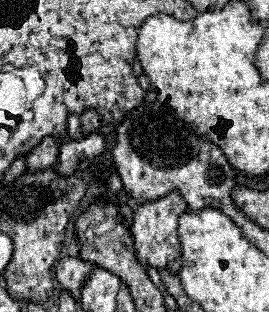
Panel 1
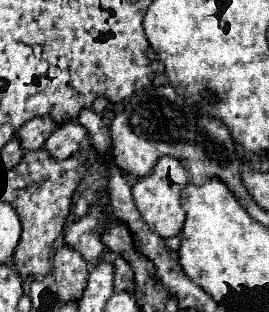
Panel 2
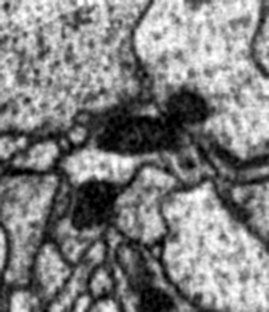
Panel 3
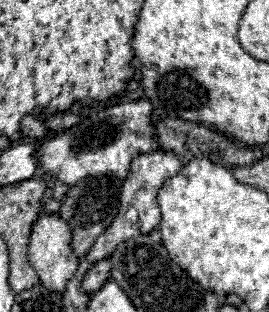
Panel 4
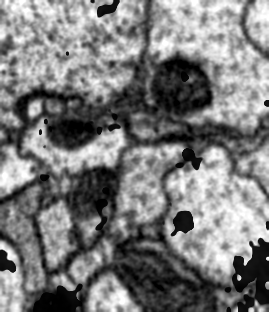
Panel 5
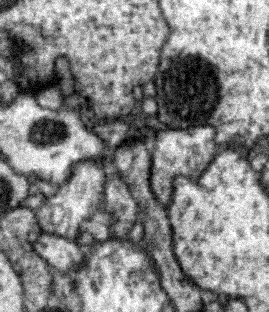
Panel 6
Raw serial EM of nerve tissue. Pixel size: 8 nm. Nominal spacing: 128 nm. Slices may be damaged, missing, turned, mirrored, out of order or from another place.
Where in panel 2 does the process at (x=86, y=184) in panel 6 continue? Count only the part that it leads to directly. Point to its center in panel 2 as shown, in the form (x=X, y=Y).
(x=71, y=272)

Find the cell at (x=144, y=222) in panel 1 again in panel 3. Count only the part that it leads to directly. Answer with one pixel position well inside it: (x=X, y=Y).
(x=145, y=195)

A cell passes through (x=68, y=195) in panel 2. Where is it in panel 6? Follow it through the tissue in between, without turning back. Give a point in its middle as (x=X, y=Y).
(x=16, y=234)

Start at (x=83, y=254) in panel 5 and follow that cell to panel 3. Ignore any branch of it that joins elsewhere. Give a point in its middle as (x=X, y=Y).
(x=102, y=283)

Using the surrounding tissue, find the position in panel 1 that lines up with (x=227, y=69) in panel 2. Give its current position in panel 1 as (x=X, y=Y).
(x=217, y=87)

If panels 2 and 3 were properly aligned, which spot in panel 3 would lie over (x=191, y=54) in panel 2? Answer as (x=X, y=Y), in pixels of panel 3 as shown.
(x=178, y=68)

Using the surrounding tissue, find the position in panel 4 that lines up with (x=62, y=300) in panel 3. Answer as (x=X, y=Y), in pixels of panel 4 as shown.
(x=63, y=301)

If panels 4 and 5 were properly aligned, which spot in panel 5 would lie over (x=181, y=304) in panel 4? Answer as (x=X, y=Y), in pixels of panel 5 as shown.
(x=188, y=311)

